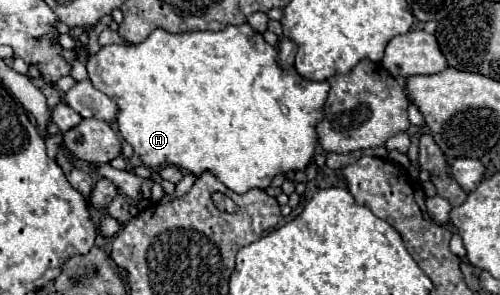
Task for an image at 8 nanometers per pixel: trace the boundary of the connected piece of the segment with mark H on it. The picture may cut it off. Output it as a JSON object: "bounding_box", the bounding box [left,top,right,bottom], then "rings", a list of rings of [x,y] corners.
{"bounding_box":[86,24,330,194],"rings":[[[248,24],[242,26],[228,26],[224,30],[218,32],[180,32],[180,34],[172,34],[166,32],[162,28],[156,28],[144,42],[140,44],[108,44],[102,46],[96,54],[92,54],[86,62],[86,70],[88,70],[88,80],[92,82],[92,86],[100,92],[104,92],[108,98],[112,98],[118,104],[118,114],[116,114],[116,124],[118,130],[122,134],[122,138],[134,148],[134,152],[142,158],[144,166],[150,168],[158,168],[158,166],[178,166],[184,168],[196,176],[200,176],[202,172],[212,172],[224,186],[228,186],[230,190],[244,194],[250,188],[268,188],[272,178],[280,172],[290,172],[290,170],[304,170],[306,164],[310,162],[318,136],[316,136],[316,122],[322,120],[324,116],[324,102],[330,90],[328,82],[310,82],[306,78],[302,78],[294,68],[290,70],[282,70],[276,62],[276,48],[270,46],[260,32],[252,30]]]}

